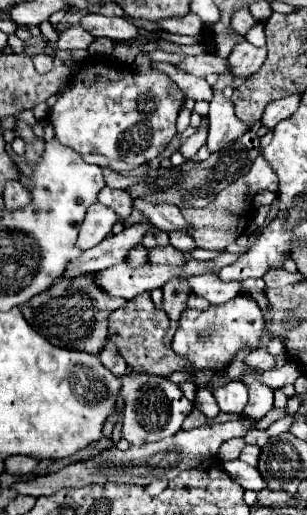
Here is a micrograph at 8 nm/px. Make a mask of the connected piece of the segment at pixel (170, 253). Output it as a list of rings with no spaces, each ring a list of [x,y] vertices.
[[[167,245],[167,247],[153,247],[147,253],[149,253],[149,261],[151,263],[163,263],[163,265],[169,265],[169,263],[185,263],[181,251],[177,251],[171,245]]]

